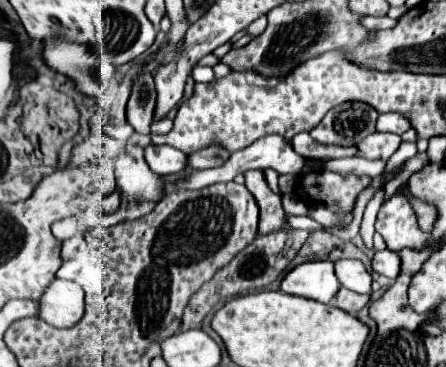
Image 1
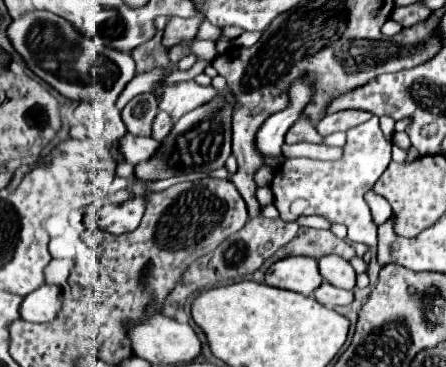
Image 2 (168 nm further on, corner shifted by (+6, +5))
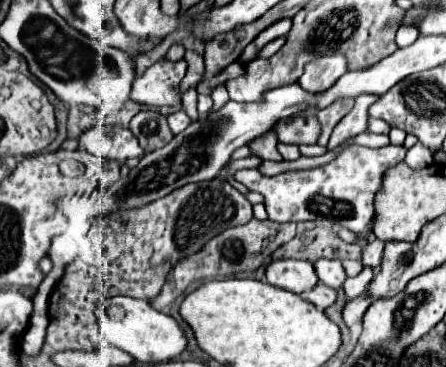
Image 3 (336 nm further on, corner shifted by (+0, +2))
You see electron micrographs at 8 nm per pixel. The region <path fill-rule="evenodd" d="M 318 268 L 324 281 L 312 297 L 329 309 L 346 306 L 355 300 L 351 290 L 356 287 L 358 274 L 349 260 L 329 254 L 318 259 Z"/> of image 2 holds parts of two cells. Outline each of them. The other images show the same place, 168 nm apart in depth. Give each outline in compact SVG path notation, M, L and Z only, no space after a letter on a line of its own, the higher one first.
M329 254L318 259L318 268L324 281L329 284L349 291L356 287L358 274L349 260L336 254Z
M326 281L321 283L312 297L329 309L334 309L336 306L346 306L355 300L352 291L337 288L337 286Z

